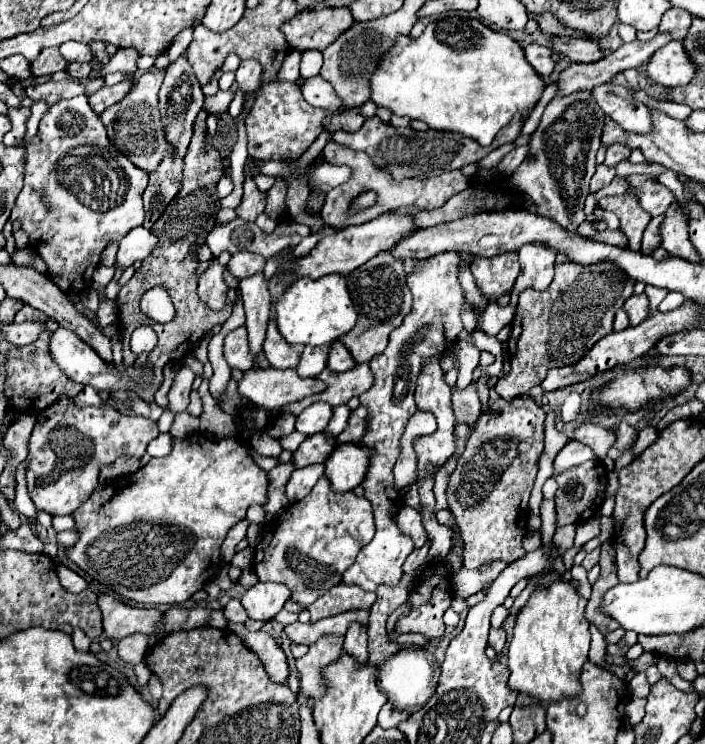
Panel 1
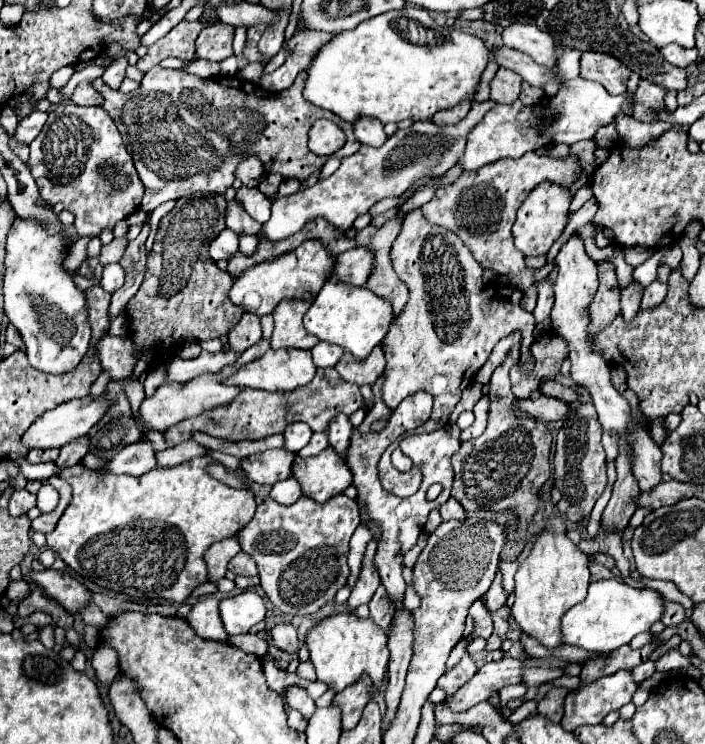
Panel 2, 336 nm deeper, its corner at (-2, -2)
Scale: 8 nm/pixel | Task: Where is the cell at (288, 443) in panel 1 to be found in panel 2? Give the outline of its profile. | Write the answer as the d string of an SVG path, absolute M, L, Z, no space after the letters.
M314 432L312 434L312 440L308 442L308 446L304 446L300 450L300 456L304 456L304 458L316 456L316 454L320 454L326 448L328 448L328 434L326 432Z

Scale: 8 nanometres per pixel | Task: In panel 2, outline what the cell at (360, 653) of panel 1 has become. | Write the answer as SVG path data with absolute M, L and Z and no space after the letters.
M370 542L368 544L368 550L366 550L366 556L364 556L364 566L362 566L360 578L358 578L356 588L352 590L352 594L348 598L348 606L350 608L358 608L360 604L368 604L370 598L374 596L376 588L380 586L380 578L376 574L374 564L372 564L374 552L376 552L376 542Z

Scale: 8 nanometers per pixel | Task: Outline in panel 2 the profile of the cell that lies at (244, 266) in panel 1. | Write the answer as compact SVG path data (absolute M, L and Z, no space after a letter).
M222 230L220 236L216 236L210 244L210 258L214 262L228 260L232 254L238 252L238 234L232 234L232 230Z

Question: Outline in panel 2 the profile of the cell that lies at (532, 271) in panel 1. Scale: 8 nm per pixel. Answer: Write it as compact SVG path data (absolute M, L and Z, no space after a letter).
M544 182L540 186L536 186L536 190L532 190L532 194L524 200L524 204L518 210L518 218L514 222L512 234L514 234L514 242L516 248L524 254L524 256L544 256L548 254L550 246L560 238L566 222L568 222L568 206L570 206L570 192Z

